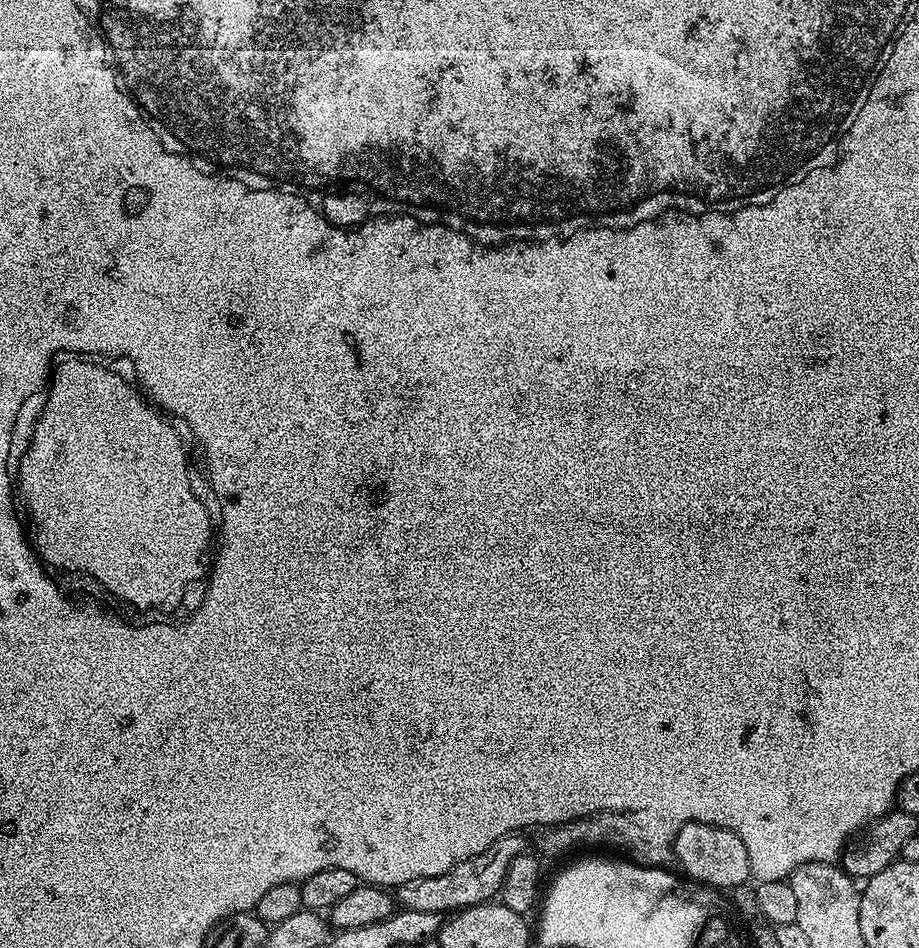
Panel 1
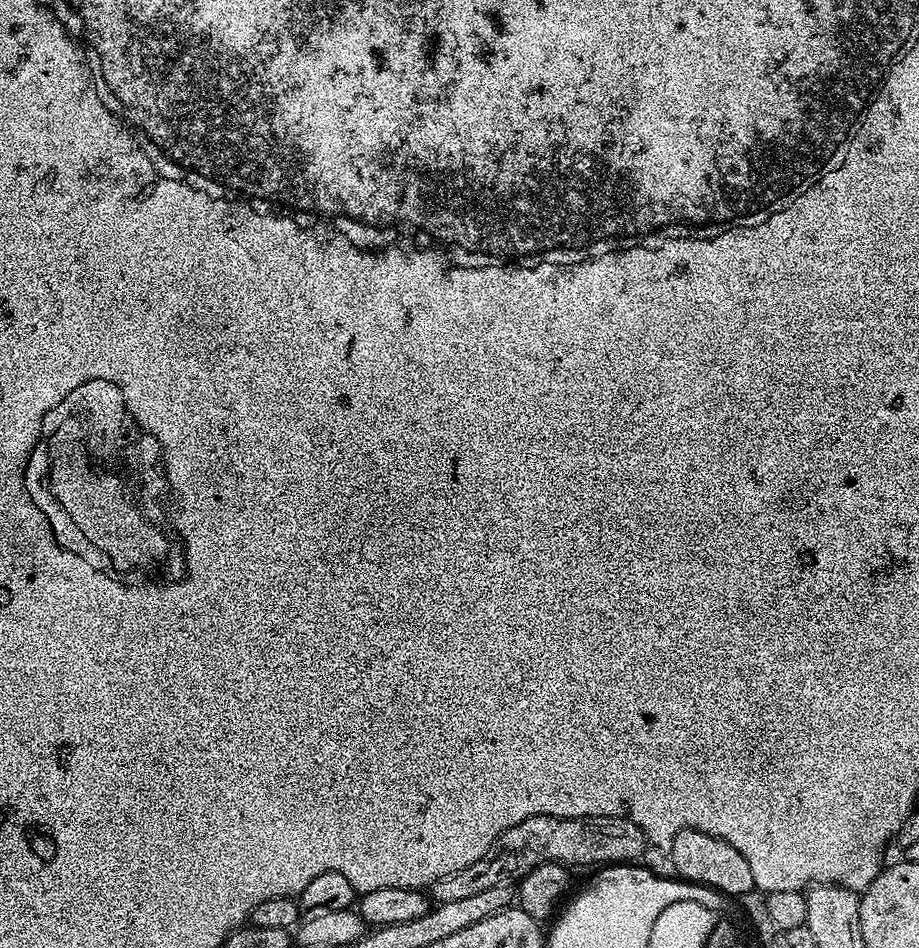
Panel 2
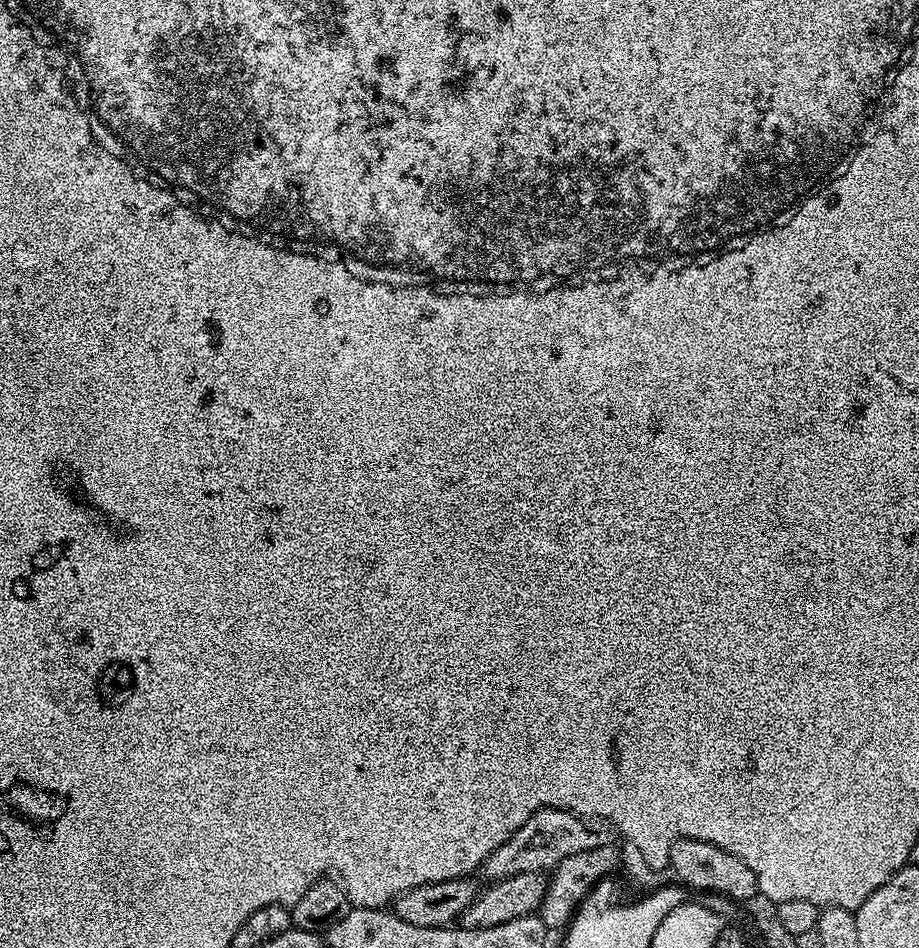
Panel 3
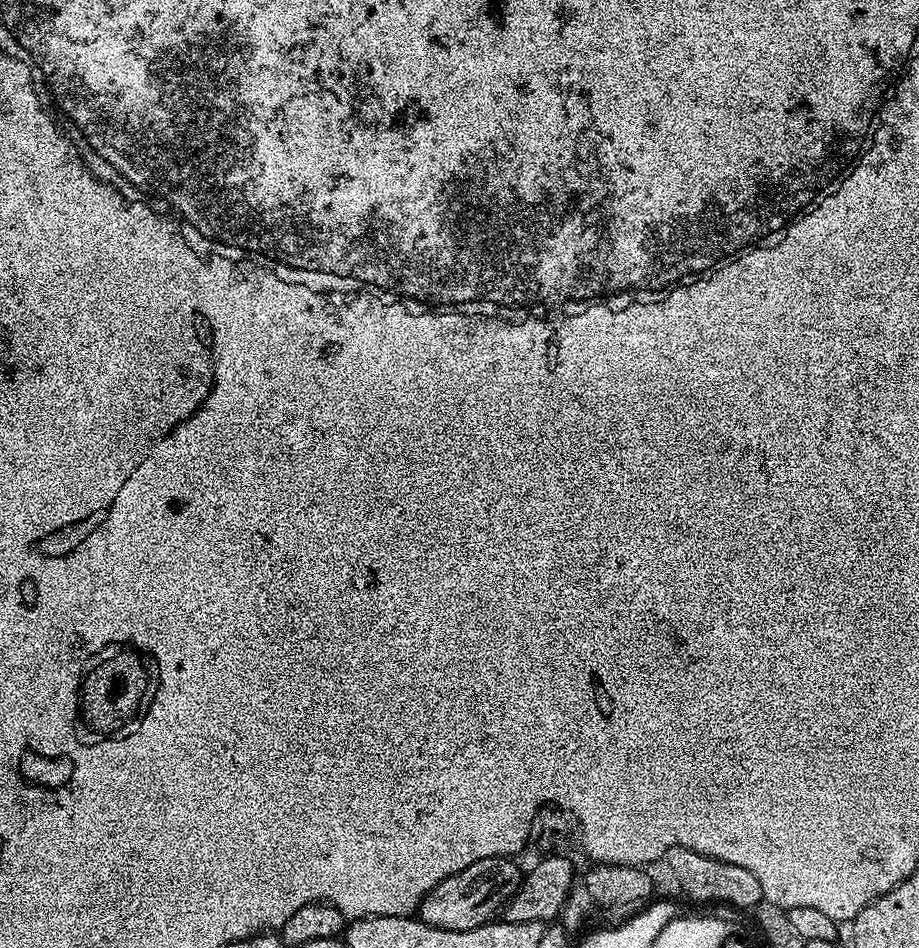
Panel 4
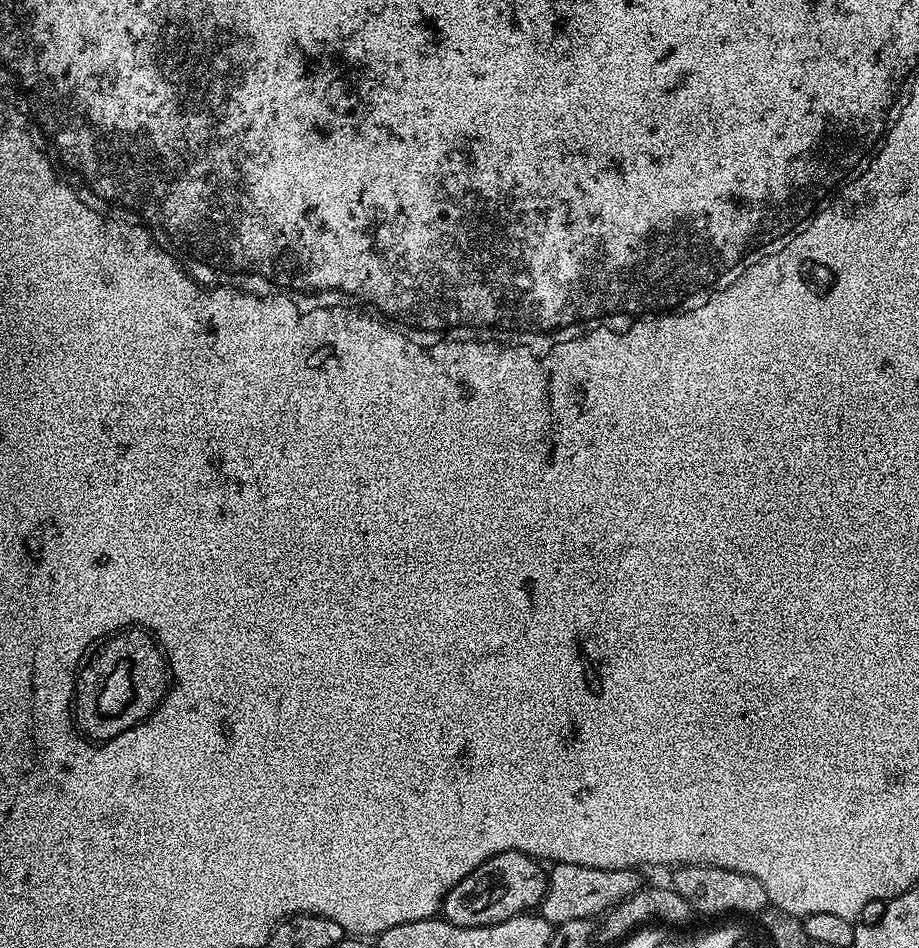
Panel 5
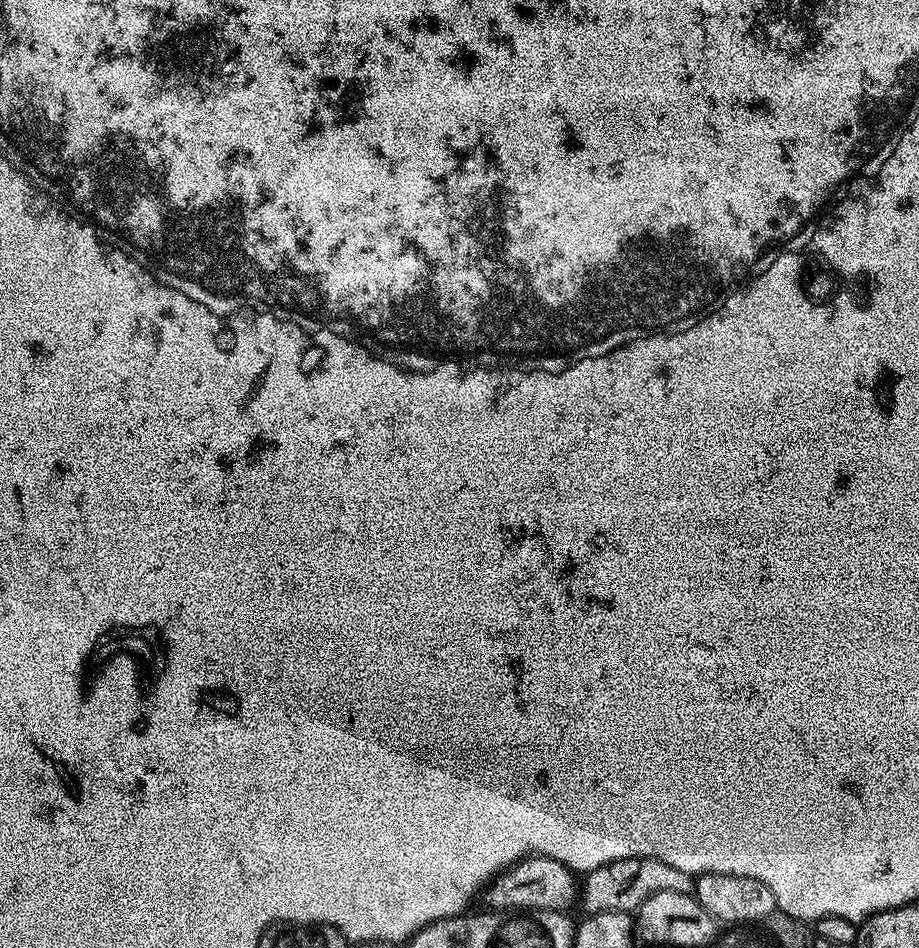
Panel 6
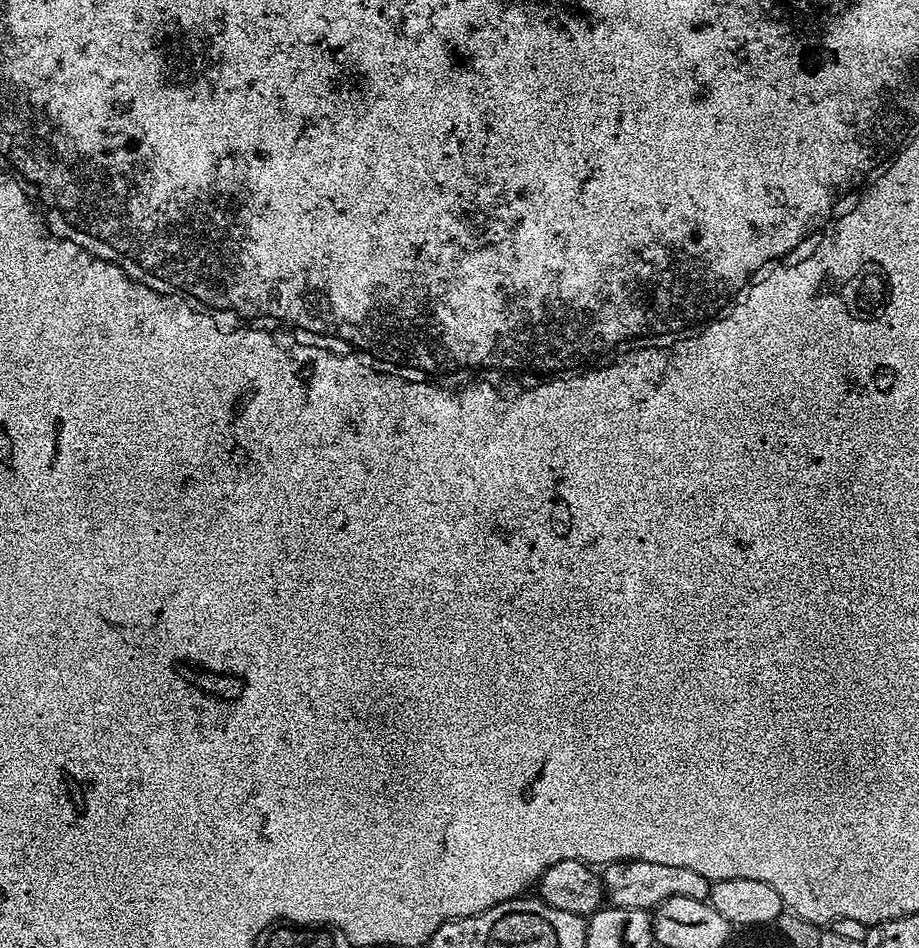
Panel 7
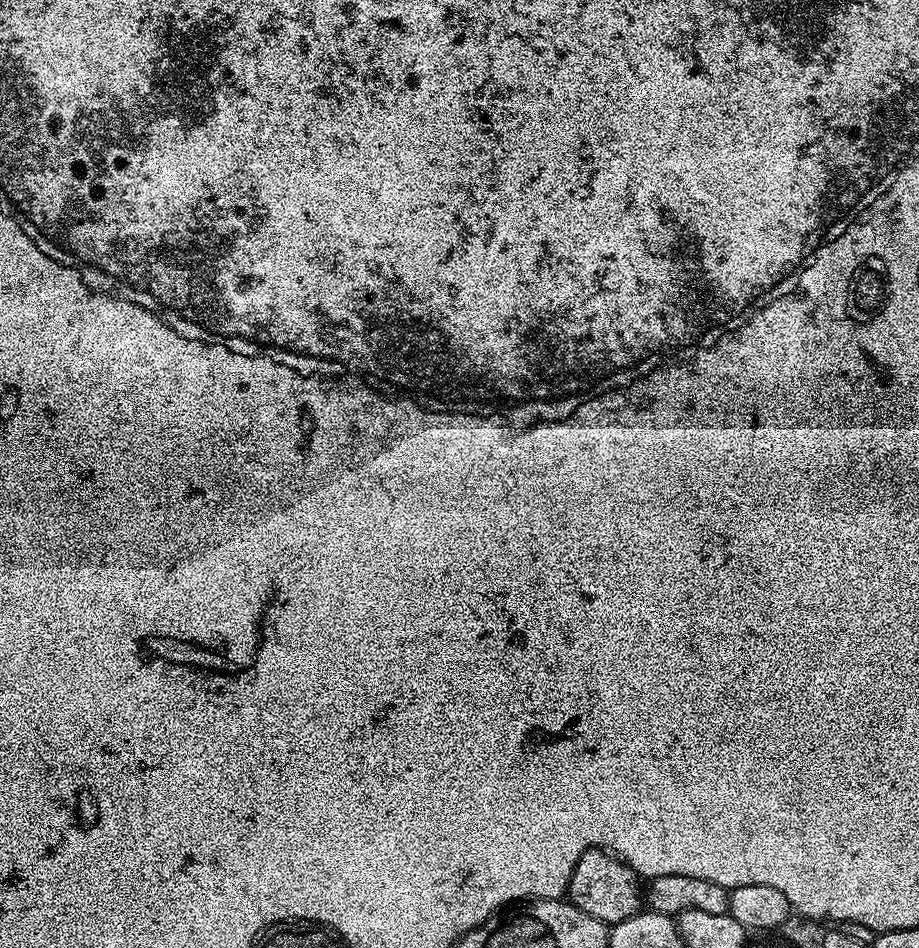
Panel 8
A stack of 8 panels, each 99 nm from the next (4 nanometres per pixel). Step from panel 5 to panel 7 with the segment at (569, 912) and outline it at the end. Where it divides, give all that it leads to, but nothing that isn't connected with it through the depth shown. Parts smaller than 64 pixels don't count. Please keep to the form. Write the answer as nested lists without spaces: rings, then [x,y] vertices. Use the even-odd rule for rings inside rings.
[[[614,860],[603,865],[602,879],[604,895],[607,903],[614,908],[642,908],[654,910],[662,902],[670,898],[698,898],[707,900],[712,884],[698,870],[686,870],[686,866],[661,866],[658,862],[642,862],[641,860]]]

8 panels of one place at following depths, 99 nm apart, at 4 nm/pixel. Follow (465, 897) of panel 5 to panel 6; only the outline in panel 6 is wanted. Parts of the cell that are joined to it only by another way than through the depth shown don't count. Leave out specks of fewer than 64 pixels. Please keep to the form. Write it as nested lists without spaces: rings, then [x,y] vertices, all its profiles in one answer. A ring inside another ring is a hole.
[[[535,854],[525,856],[516,861],[511,868],[504,869],[499,876],[495,877],[483,889],[482,900],[484,896],[485,909],[501,914],[516,913],[527,914],[530,912],[559,912],[567,909],[567,904],[577,897],[578,880],[571,868],[566,867],[562,862],[558,862],[554,858],[546,858],[545,856],[537,856]]]

